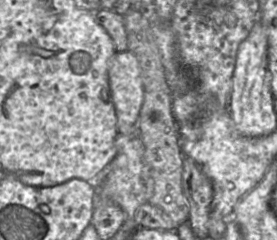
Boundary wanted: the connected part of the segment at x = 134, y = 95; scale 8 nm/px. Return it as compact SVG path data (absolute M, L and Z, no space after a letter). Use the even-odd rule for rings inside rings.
M130 51L116 52L110 60L109 85L117 118L118 134L136 132L144 90L141 68Z

